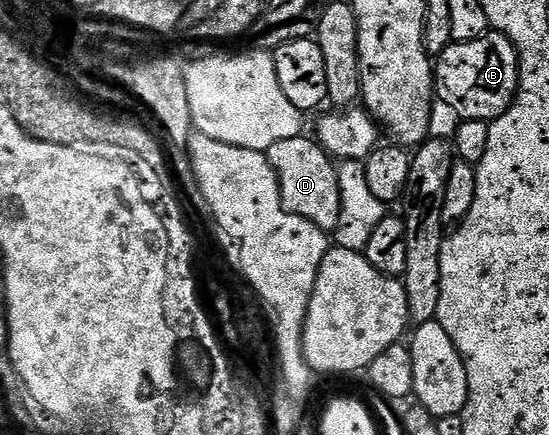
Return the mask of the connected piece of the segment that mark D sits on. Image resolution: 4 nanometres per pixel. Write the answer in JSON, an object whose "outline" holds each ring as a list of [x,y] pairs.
{"outline":[[[300,136],[281,140],[265,151],[271,167],[279,177],[281,200],[290,214],[301,216],[317,228],[334,232],[341,220],[341,187],[338,183],[336,163],[314,137]]]}

